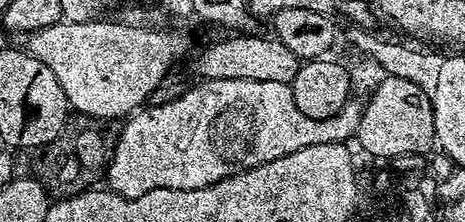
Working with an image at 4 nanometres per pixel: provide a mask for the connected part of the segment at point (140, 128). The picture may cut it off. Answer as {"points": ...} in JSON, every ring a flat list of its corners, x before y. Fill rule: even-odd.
{"points":[[255,79,202,80,197,84,201,85,187,90,182,97,162,105,150,104,124,122,121,138,118,141,116,138,107,162,107,185,112,192,120,197,138,197,156,189,198,189,315,143,348,142,356,134,363,108,360,100,350,99,335,116,313,119,303,115,295,105,291,85,259,83]]}

